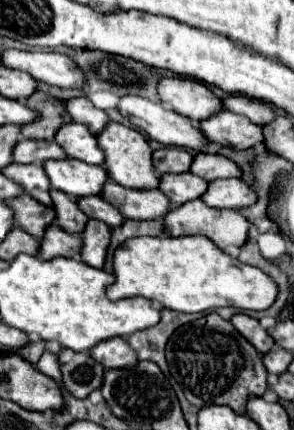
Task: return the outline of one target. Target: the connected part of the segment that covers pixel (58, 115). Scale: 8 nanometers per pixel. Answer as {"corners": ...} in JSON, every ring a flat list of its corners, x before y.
{"corners":[[36,91,28,99,24,99,24,105,28,105,32,111,40,113,38,119,20,127,20,137,24,137,24,139,52,139,56,129,62,123,70,121,62,101,56,97,50,97,44,91]]}

